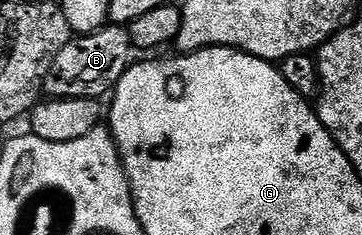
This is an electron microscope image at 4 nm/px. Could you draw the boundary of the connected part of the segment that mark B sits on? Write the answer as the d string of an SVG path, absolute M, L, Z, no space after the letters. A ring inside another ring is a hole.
M105 25L93 35L74 37L56 58L44 82L44 91L57 99L100 99L100 91L115 88L116 82L128 71L134 59L132 54L132 32L124 25Z

